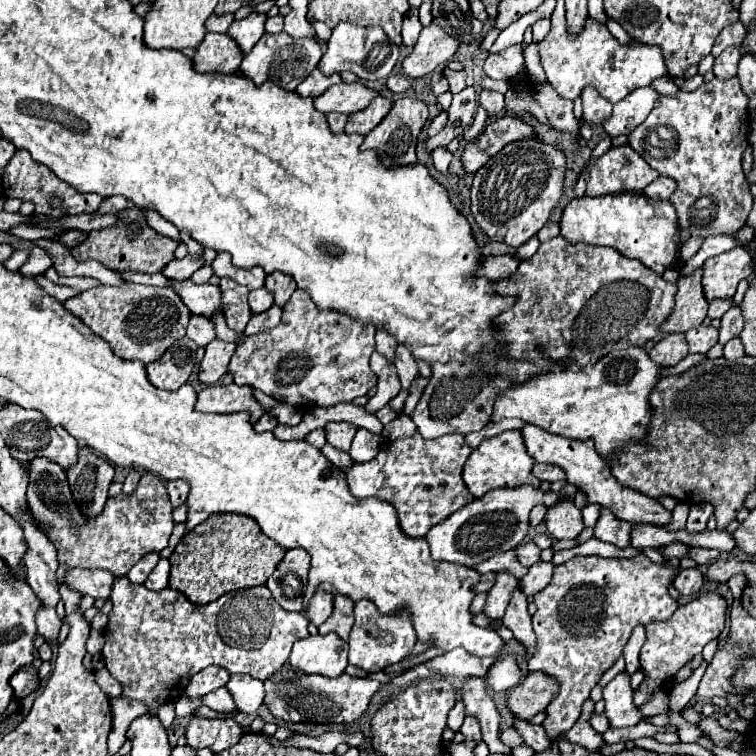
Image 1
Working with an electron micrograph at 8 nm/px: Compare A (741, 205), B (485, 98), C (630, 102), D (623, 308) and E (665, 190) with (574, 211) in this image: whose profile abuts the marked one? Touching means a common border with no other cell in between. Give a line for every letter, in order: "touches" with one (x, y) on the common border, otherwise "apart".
A: touches (675, 212)
B: apart
C: apart
D: touches (614, 248)
E: touches (653, 198)

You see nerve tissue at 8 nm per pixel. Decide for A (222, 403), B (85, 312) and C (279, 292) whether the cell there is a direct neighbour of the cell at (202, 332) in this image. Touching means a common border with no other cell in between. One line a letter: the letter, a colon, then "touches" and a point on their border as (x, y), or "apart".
A: apart
B: touches (187, 324)
C: apart

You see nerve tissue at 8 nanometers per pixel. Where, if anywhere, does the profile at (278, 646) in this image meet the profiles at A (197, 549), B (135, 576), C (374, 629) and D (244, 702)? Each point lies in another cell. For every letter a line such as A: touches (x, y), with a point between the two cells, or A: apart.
A: touches (213, 600)
B: touches (133, 582)
C: apart
D: touches (247, 674)

